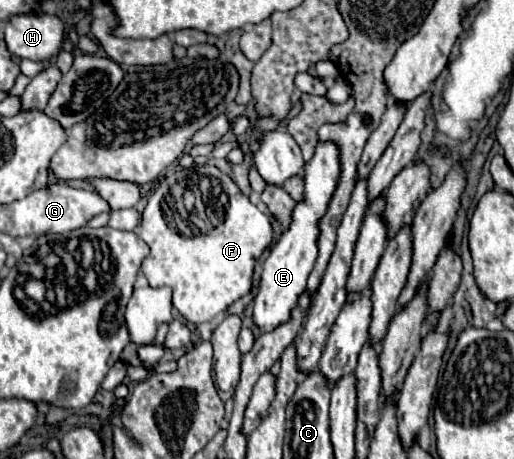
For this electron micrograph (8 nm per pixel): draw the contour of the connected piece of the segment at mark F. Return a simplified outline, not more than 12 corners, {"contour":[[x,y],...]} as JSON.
{"contour":[[217,167],[157,187],[141,273],[187,323],[251,291],[269,217]]}

